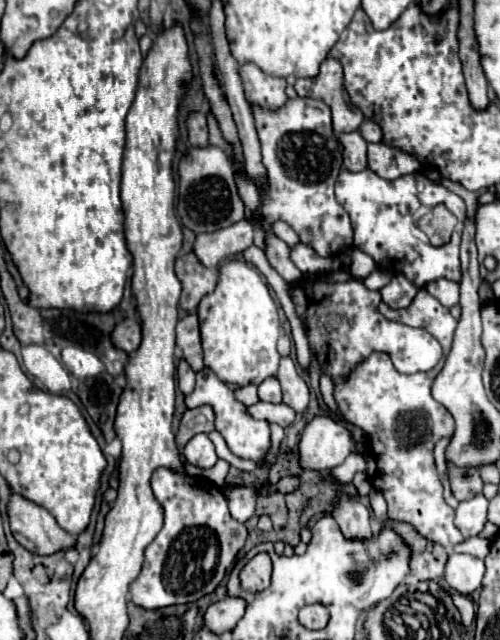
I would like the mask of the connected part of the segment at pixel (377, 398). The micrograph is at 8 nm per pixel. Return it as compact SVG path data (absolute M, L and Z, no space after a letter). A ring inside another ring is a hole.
M374 352L368 360L364 360L364 362L350 374L350 378L348 378L346 382L334 386L334 398L336 398L336 402L338 402L338 408L340 408L342 414L344 414L346 422L350 422L350 424L362 428L362 430L366 432L366 436L368 436L368 446L370 446L370 448L368 448L368 454L370 454L370 456L366 456L366 474L368 474L370 484L372 484L376 490L380 490L380 492L384 494L384 498L386 498L386 502L388 502L388 518L390 518L390 520L400 520L400 522L406 522L406 524L414 526L414 530L418 530L418 534L422 534L424 538L430 538L432 542L438 542L438 544L442 544L442 546L446 548L446 546L454 546L454 544L464 542L464 536L462 536L460 530L454 526L454 510L452 510L452 508L444 502L444 498L442 498L442 482L440 482L440 476L438 476L436 464L434 464L434 446L436 446L436 442L438 442L440 438L450 438L452 432L454 432L454 420L452 420L450 412L448 412L440 402L436 402L436 400L432 398L432 394L430 394L432 380L436 378L438 372L440 372L440 364L438 364L436 368L428 370L428 372L416 372L416 374L406 376L406 374L396 372L396 368L392 366L392 360L390 360L388 354L384 354L384 352Z

